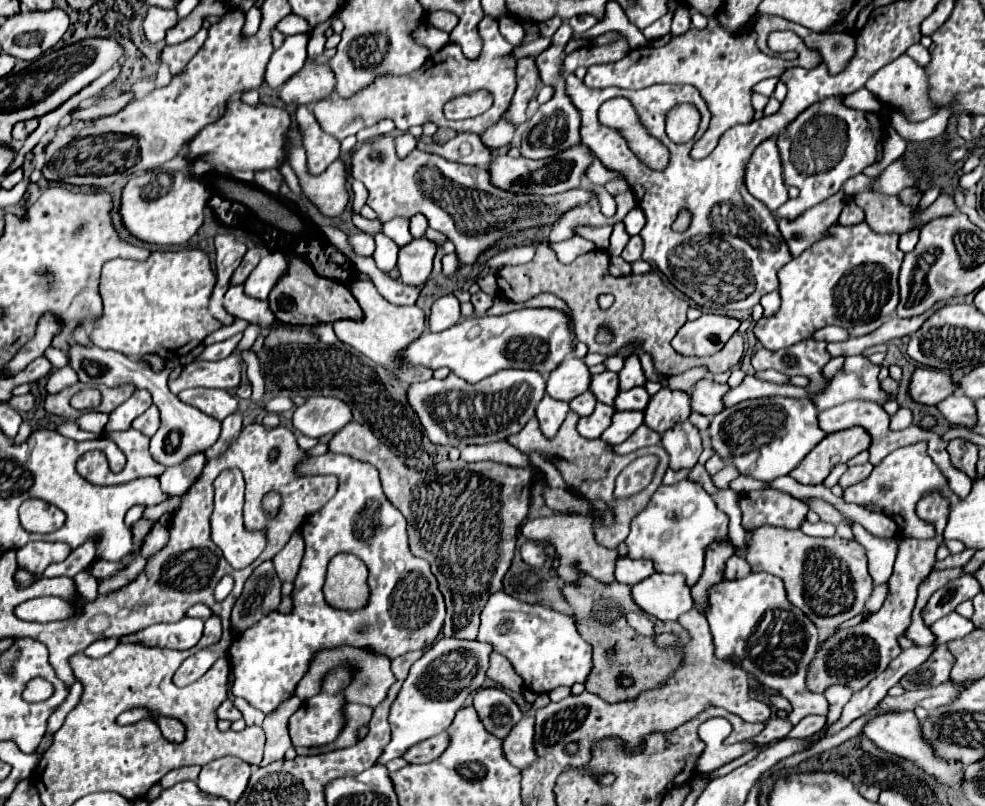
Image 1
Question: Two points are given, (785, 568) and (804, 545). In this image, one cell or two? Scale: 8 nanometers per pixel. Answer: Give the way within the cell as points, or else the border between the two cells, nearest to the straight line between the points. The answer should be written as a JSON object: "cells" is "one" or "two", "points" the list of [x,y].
{"cells":"one","points":[[792,557]]}

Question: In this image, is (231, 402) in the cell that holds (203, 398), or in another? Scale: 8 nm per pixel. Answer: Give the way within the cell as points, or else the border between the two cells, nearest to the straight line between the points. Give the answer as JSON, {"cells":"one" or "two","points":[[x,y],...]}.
{"cells":"one","points":[[207,394]]}

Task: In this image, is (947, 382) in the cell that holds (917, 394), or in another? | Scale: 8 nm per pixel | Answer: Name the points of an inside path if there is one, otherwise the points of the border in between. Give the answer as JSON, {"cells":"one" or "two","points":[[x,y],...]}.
{"cells":"one","points":[[917,390]]}

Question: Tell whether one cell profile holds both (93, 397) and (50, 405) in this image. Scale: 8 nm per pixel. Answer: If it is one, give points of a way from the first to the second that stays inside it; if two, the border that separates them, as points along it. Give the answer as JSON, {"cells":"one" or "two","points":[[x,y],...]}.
{"cells":"two","points":[[82,413],[79,410],[73,408],[73,406],[71,406],[70,401],[71,397],[78,393],[80,390],[83,390],[84,386]]}

